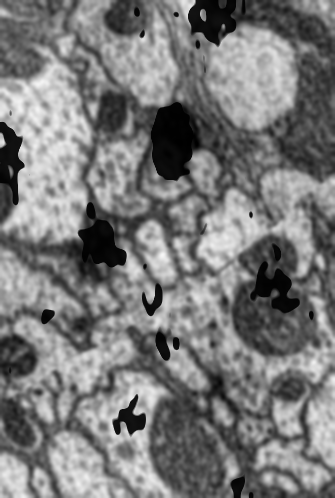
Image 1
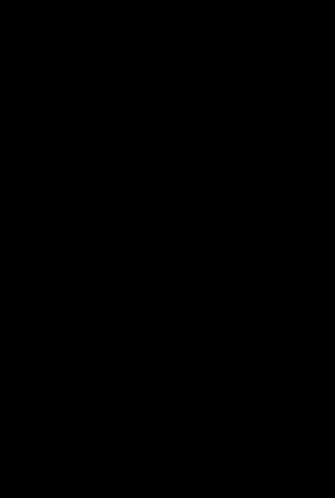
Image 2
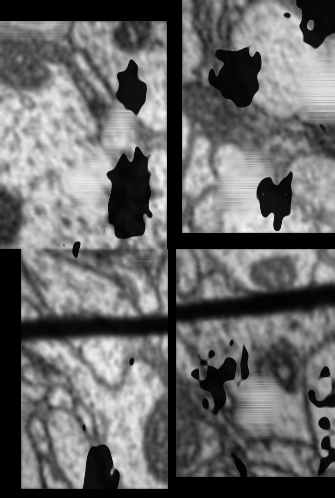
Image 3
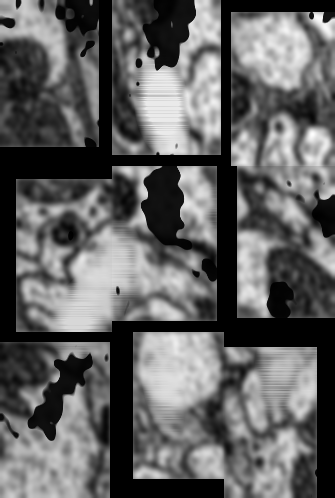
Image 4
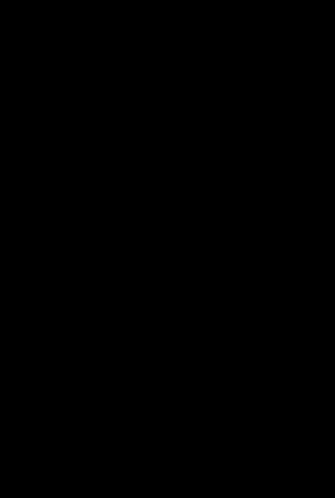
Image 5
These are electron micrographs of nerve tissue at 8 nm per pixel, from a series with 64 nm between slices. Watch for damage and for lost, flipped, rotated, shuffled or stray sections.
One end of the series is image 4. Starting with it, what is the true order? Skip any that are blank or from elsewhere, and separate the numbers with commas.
4, 1, 3

